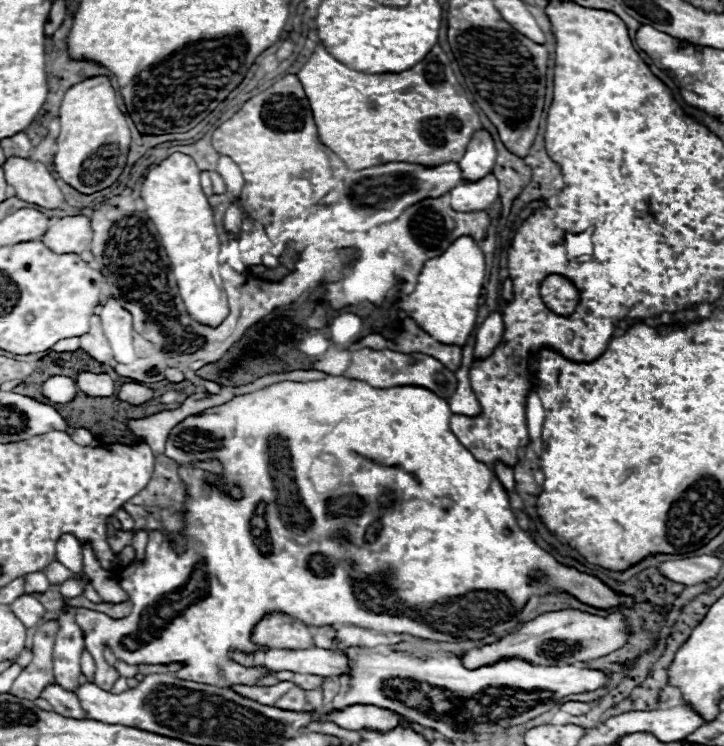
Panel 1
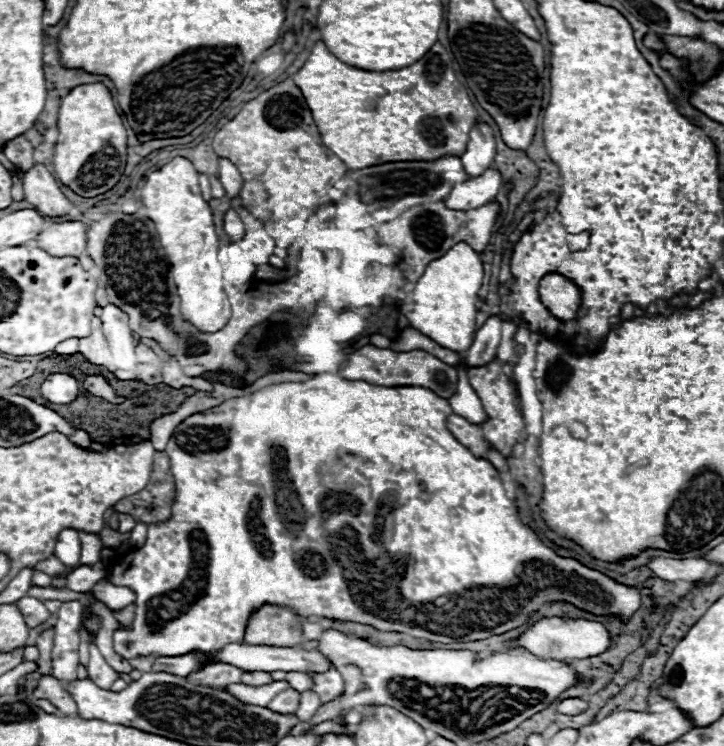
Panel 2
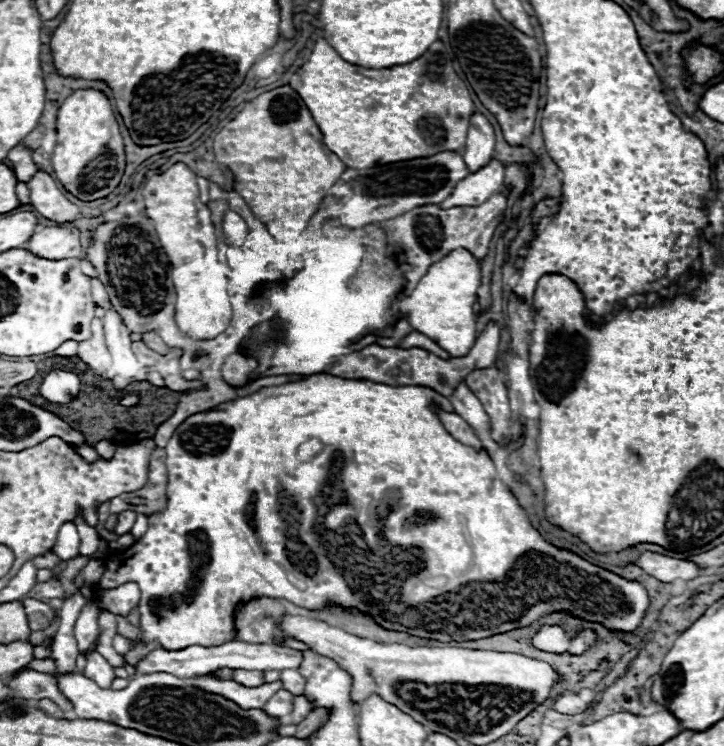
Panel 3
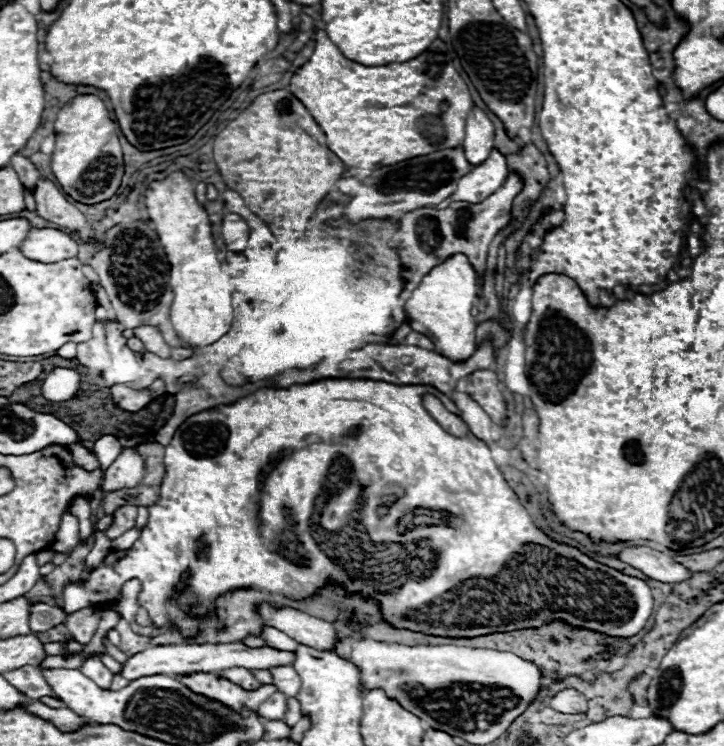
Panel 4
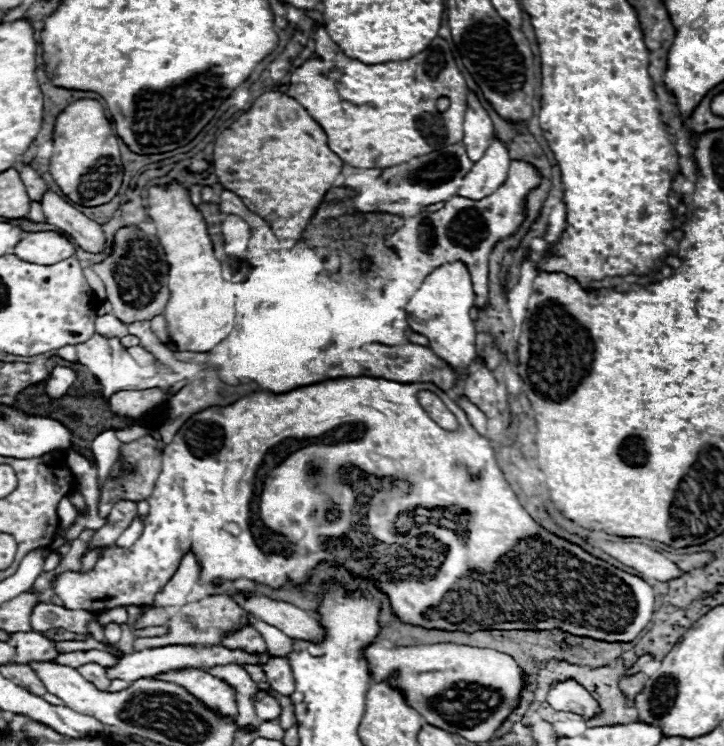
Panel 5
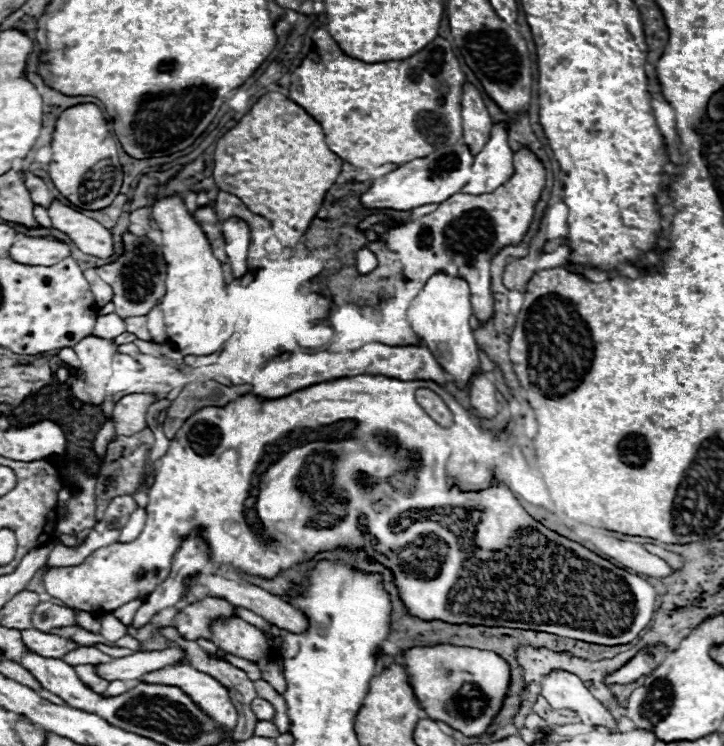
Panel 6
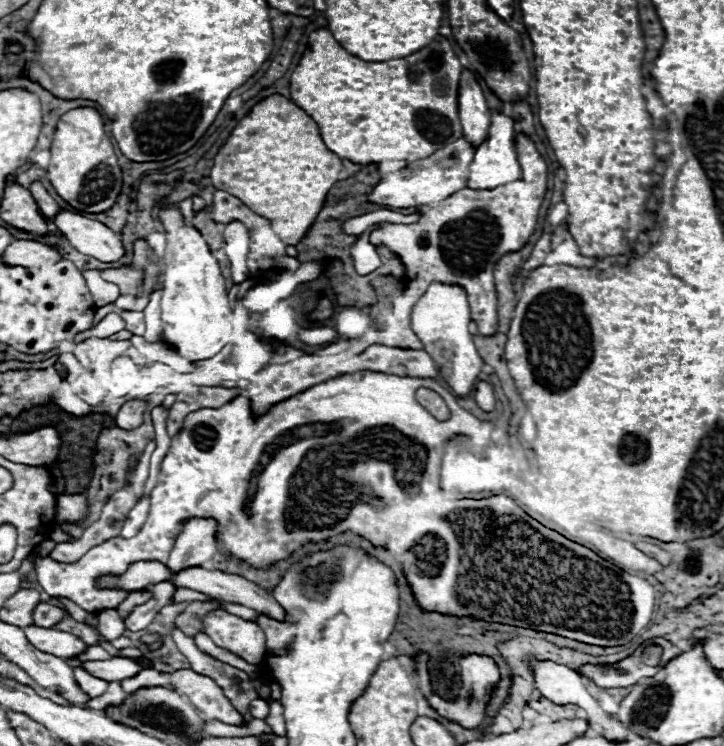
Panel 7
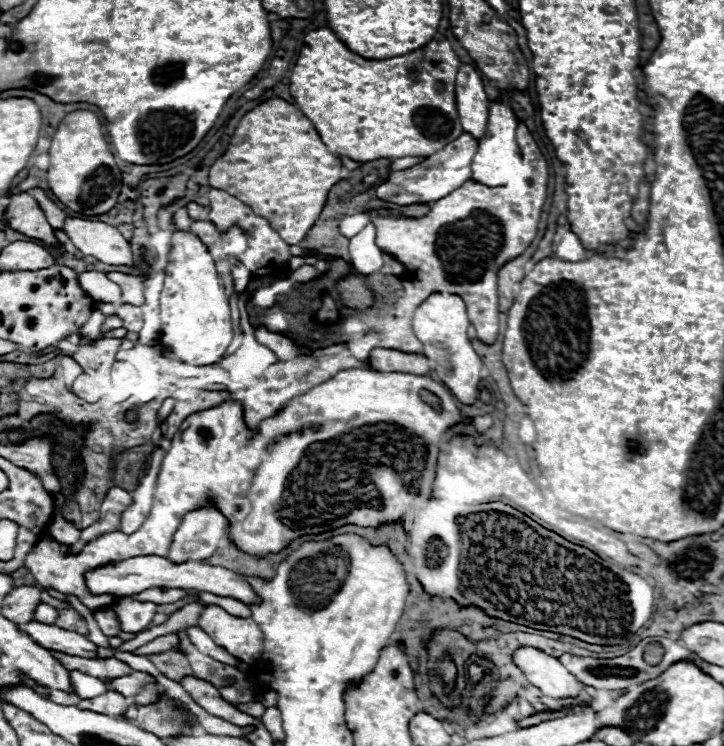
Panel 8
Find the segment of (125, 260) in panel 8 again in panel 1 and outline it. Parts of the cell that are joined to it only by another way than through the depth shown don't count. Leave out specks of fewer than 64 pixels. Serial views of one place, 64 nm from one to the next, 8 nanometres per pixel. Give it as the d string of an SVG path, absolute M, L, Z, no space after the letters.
M10 156L2 164L6 184L14 188L16 196L24 202L38 204L42 208L60 208L64 196L54 180L54 176L46 170L42 162L30 158Z

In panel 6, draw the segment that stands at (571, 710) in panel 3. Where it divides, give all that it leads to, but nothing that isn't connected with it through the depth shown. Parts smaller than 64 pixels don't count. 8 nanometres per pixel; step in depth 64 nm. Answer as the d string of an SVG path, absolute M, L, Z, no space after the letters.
M554 672L546 676L542 696L552 708L568 708L578 712L582 722L588 726L606 726L608 730L618 730L612 714L588 692L582 680L570 672Z

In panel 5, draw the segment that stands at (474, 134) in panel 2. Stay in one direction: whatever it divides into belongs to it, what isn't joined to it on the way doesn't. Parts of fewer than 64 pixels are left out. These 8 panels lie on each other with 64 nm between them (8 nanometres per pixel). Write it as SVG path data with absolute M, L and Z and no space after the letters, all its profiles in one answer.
M474 92L468 94L468 110L464 116L464 148L472 162L478 162L486 146L494 140L494 127L488 112L480 106Z

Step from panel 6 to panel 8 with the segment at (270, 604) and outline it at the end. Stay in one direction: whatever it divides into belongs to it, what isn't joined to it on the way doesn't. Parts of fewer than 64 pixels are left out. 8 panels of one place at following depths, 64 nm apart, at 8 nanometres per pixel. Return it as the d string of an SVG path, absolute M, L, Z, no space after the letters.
M138 556L138 558L128 558L118 564L108 564L100 566L94 572L86 574L86 586L92 594L116 594L116 596L132 596L140 594L148 588L184 588L184 590L198 590L198 592L210 592L216 596L226 596L226 598L236 598L244 602L246 606L260 602L258 594L254 594L254 588L242 578L240 574L218 568L218 566L208 566L202 562L186 562L186 564L172 564L168 558L162 556Z

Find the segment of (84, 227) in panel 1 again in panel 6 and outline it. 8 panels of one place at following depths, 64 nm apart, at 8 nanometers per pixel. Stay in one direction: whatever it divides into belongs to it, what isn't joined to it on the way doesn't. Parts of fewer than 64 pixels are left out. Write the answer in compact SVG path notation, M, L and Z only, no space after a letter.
M18 236L10 248L10 258L28 266L52 266L70 256L70 246L56 238L44 236Z

